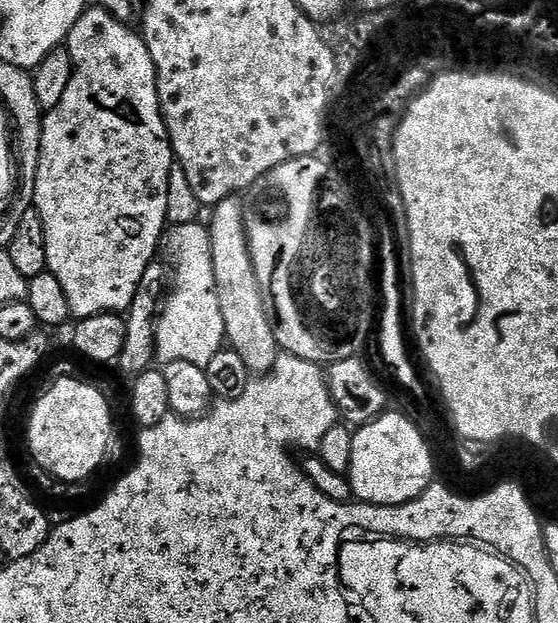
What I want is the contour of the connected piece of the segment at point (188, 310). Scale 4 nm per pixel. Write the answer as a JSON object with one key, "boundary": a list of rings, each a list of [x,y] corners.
{"boundary":[[[183,222],[168,231],[166,241],[174,256],[171,263],[171,295],[164,303],[155,328],[155,355],[163,364],[187,361],[203,369],[226,341],[224,316],[217,298],[216,274],[213,272],[210,229],[203,223]]]}

